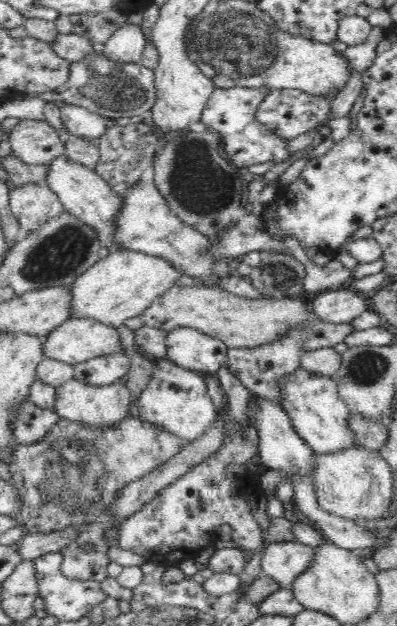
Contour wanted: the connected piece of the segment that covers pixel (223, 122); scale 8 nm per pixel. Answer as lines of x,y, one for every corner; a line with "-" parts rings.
234,86
233,88
215,87
211,98
203,109
201,127
215,131
223,144
222,151
227,159
238,169
263,164
263,162
283,162
292,154
287,149
289,139
280,138
275,132
266,130
257,121
257,110
263,98
269,94
267,87
247,88

